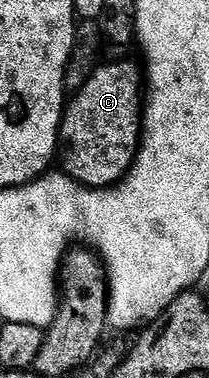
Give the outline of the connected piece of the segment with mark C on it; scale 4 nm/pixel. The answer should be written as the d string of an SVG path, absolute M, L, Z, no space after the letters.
M107 65L95 70L95 74L91 76L85 83L85 87L81 87L72 97L75 97L66 102L63 111L63 126L59 128L59 147L57 150L58 156L63 157L62 172L66 173L73 181L78 181L81 185L86 185L88 189L106 189L114 187L126 178L131 171L131 166L135 163L135 155L139 152L141 144L141 130L145 120L145 85L139 82L139 69L135 65L131 65L126 69L123 65Z

